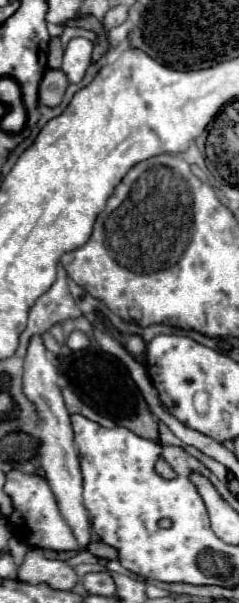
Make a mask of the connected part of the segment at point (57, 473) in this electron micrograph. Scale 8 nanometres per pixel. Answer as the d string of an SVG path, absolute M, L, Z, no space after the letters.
M35 335L29 343L27 355L25 355L25 369L23 369L23 393L33 403L37 417L41 421L41 435L39 435L39 461L45 471L45 479L49 481L51 491L55 493L57 505L61 515L65 517L67 525L73 529L75 539L79 541L81 549L87 549L91 541L91 523L89 513L83 507L81 497L81 471L79 471L79 451L73 443L73 431L71 431L71 419L65 409L61 391L57 387L57 367L47 355L47 349L43 345L43 339Z

